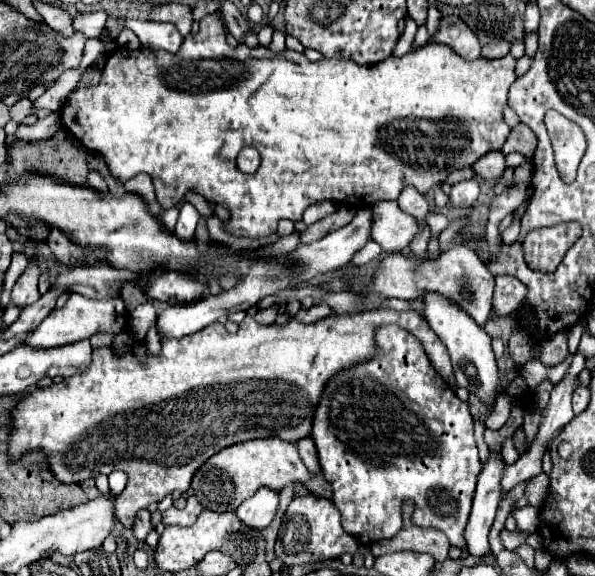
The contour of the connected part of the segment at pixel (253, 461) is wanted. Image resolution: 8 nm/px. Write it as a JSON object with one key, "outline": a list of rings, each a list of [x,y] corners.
{"outline":[[[264,438],[264,440],[250,440],[242,444],[234,444],[226,450],[214,454],[202,470],[198,470],[192,478],[192,490],[198,502],[212,512],[232,512],[250,498],[258,488],[266,486],[274,492],[280,492],[286,484],[300,482],[310,494],[318,494],[324,498],[332,498],[330,484],[322,478],[322,474],[310,474],[304,462],[298,456],[298,450],[290,442],[282,442],[280,438]]]}

